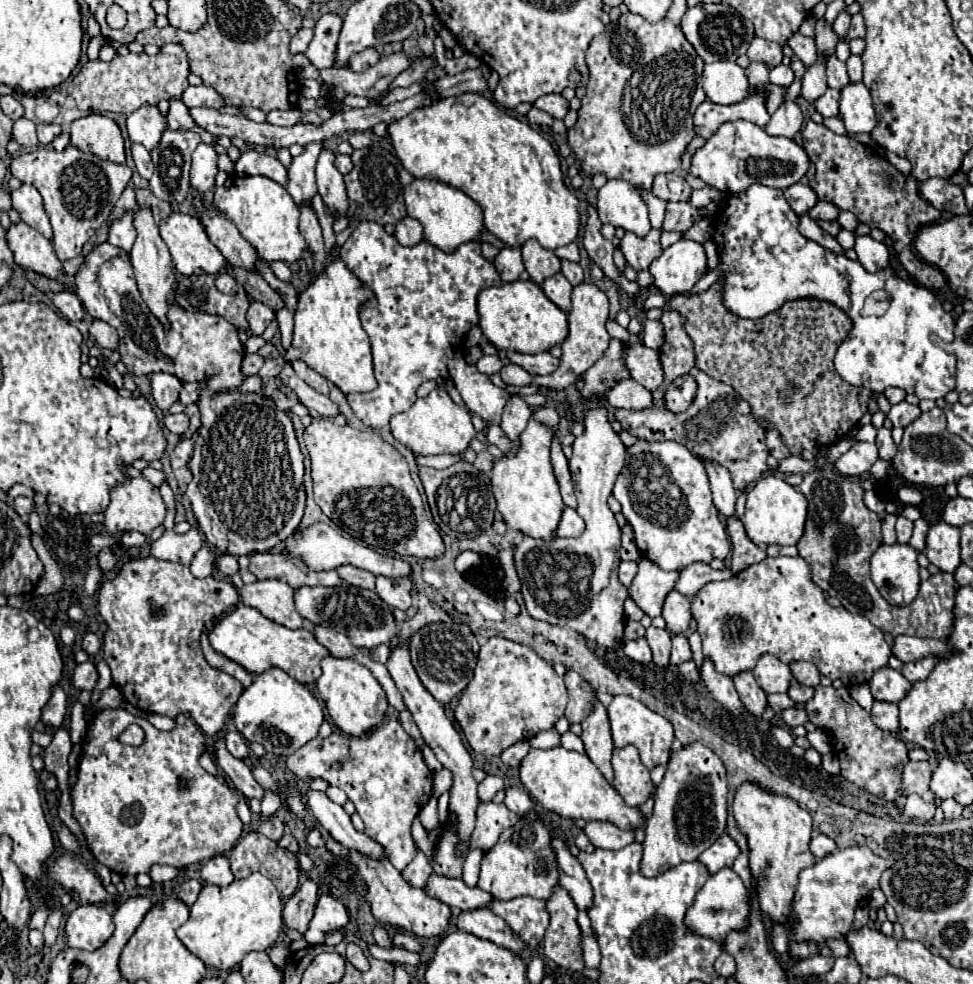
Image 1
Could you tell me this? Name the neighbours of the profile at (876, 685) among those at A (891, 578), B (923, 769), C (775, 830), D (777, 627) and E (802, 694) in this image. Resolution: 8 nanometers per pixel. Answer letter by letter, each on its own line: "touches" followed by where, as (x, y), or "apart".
A: apart
B: apart
C: apart
D: touches (875, 672)
E: apart

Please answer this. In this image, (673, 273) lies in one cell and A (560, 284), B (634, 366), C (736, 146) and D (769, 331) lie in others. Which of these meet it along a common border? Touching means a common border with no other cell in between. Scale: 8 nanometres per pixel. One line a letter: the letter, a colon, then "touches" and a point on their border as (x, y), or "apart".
A: apart
B: apart
C: apart
D: touches (678, 293)

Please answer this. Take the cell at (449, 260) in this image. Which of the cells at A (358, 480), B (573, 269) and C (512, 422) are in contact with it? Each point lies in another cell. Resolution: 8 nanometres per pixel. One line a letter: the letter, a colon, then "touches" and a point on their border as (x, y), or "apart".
A: touches (372, 429)
B: apart
C: touches (503, 408)

